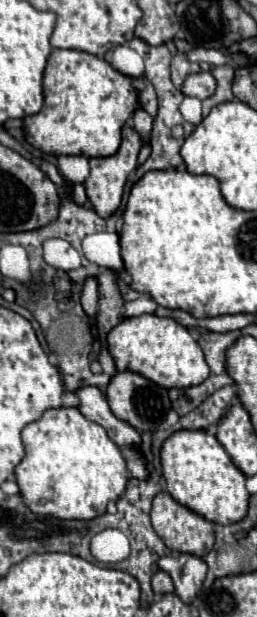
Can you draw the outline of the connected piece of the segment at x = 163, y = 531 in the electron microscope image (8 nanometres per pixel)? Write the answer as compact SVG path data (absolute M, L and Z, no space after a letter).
M160 492L154 498L152 504L152 526L156 530L156 534L164 540L164 544L172 550L172 552L186 552L186 554L194 554L194 556L204 556L208 554L208 550L212 550L214 546L214 524L206 518L202 518L200 514L192 512L190 508L178 504L168 492Z

